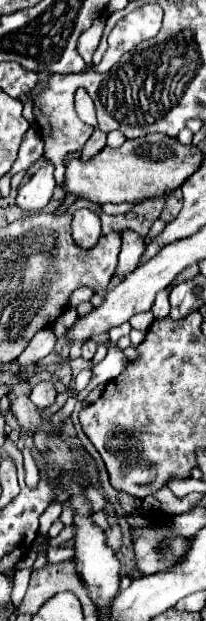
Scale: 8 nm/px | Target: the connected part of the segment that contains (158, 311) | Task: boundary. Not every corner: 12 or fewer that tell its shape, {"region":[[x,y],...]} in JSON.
{"region":[[170,288],[158,292],[152,306],[154,318],[164,318],[170,312]]}

